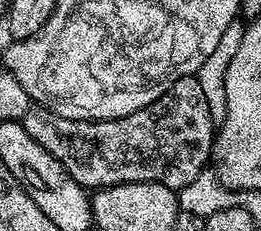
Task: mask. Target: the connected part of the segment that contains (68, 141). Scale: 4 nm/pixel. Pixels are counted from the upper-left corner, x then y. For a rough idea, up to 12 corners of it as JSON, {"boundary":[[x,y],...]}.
{"boundary":[[196,76],[114,120],[31,106],[21,124],[86,190],[206,171]]}

